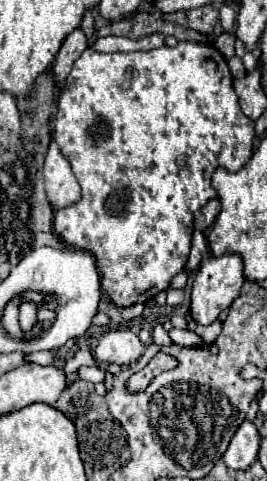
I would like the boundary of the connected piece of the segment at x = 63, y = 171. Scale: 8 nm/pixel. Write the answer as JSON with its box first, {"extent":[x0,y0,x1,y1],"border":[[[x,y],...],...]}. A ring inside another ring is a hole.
{"extent":[43,137,81,209],"border":[[[53,137],[49,143],[49,149],[47,149],[43,171],[45,171],[47,197],[49,197],[49,203],[53,205],[53,209],[61,209],[61,207],[67,207],[67,205],[73,205],[79,201],[79,197],[81,197],[79,183],[71,171],[69,161],[63,157],[63,153]]]}

